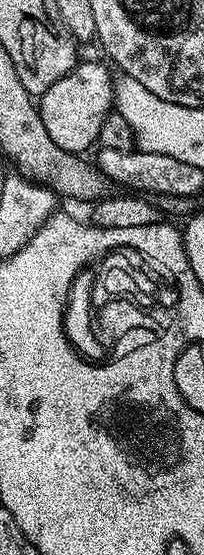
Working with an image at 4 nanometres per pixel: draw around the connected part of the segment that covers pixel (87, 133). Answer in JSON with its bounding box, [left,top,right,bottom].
[38,61,114,155]

